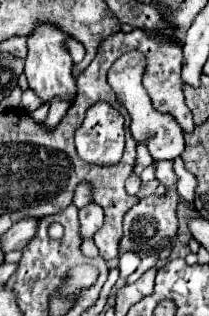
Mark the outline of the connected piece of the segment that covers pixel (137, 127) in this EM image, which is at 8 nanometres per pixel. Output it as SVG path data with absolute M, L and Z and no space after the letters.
M126 52L122 54L114 66L110 68L108 72L108 84L110 88L116 92L118 100L124 104L124 108L128 110L130 118L132 118L132 134L134 136L140 136L138 140L140 142L146 142L148 144L148 150L152 154L154 160L174 160L182 154L184 150L184 132L182 128L176 124L176 120L168 114L160 114L154 110L144 86L142 86L142 76L146 72L146 56L142 52Z

